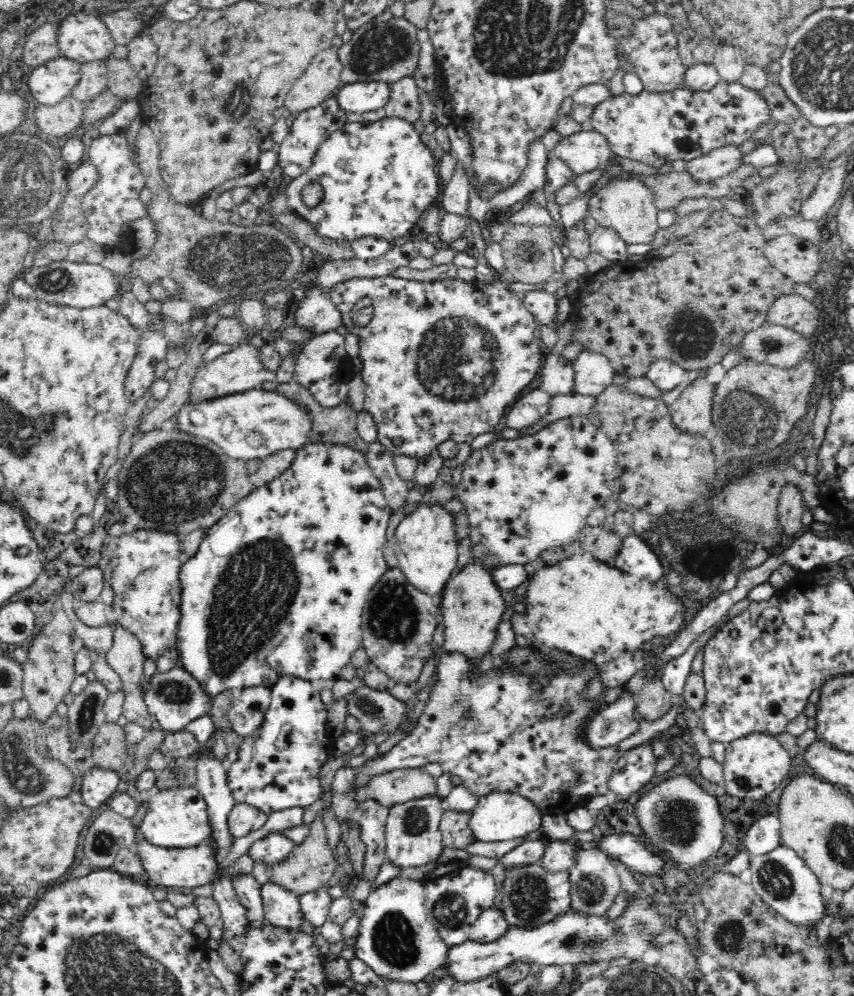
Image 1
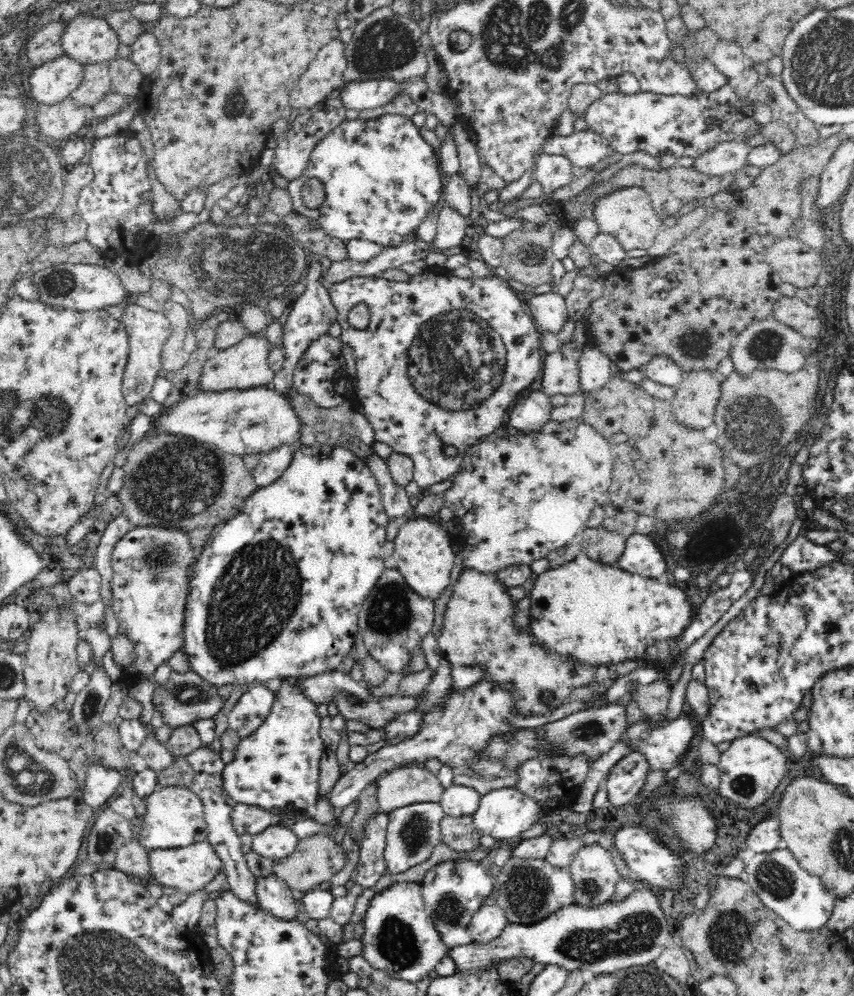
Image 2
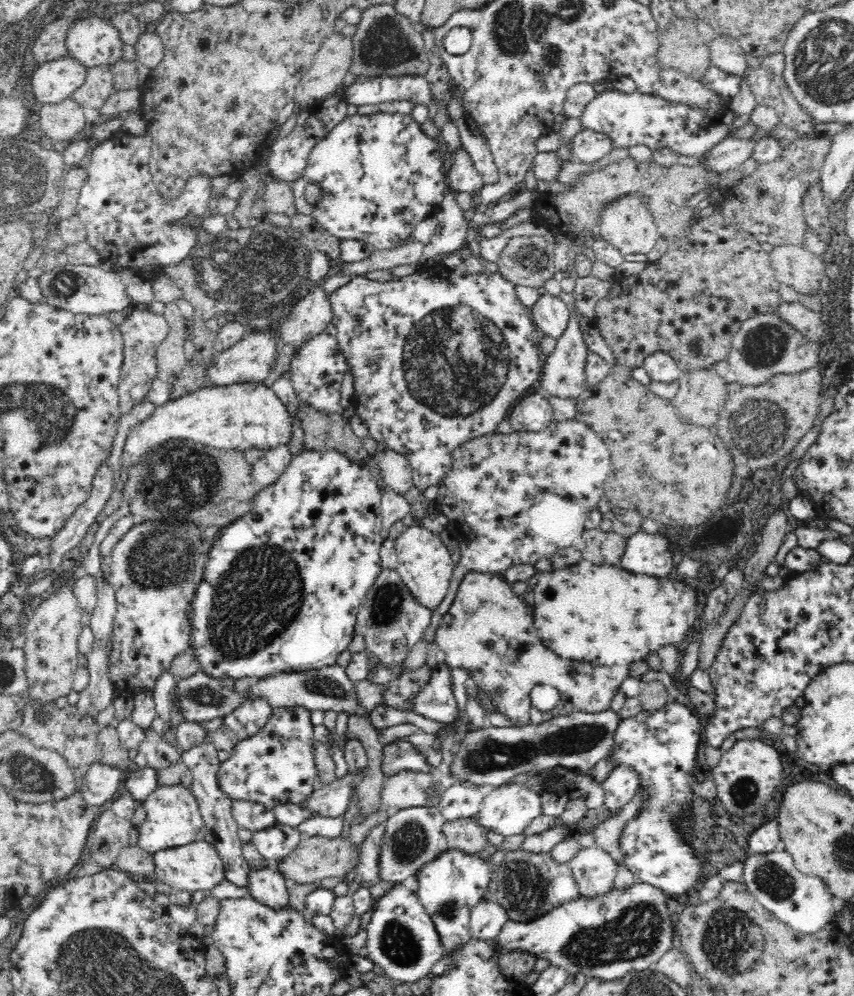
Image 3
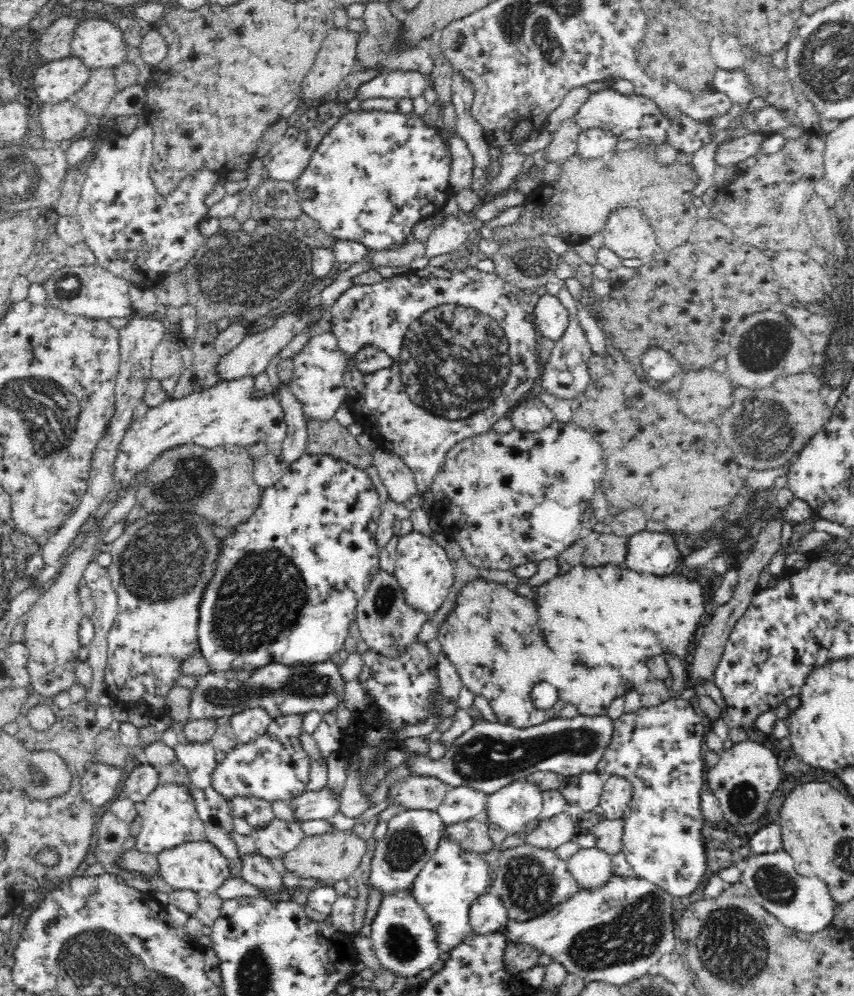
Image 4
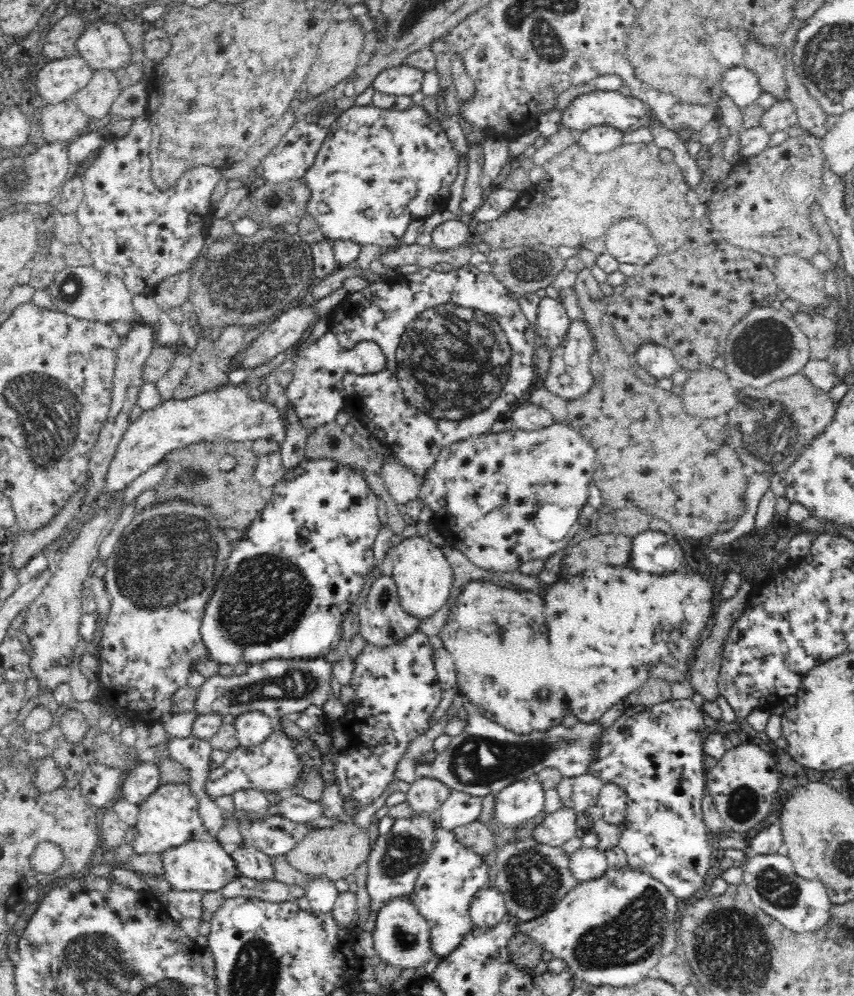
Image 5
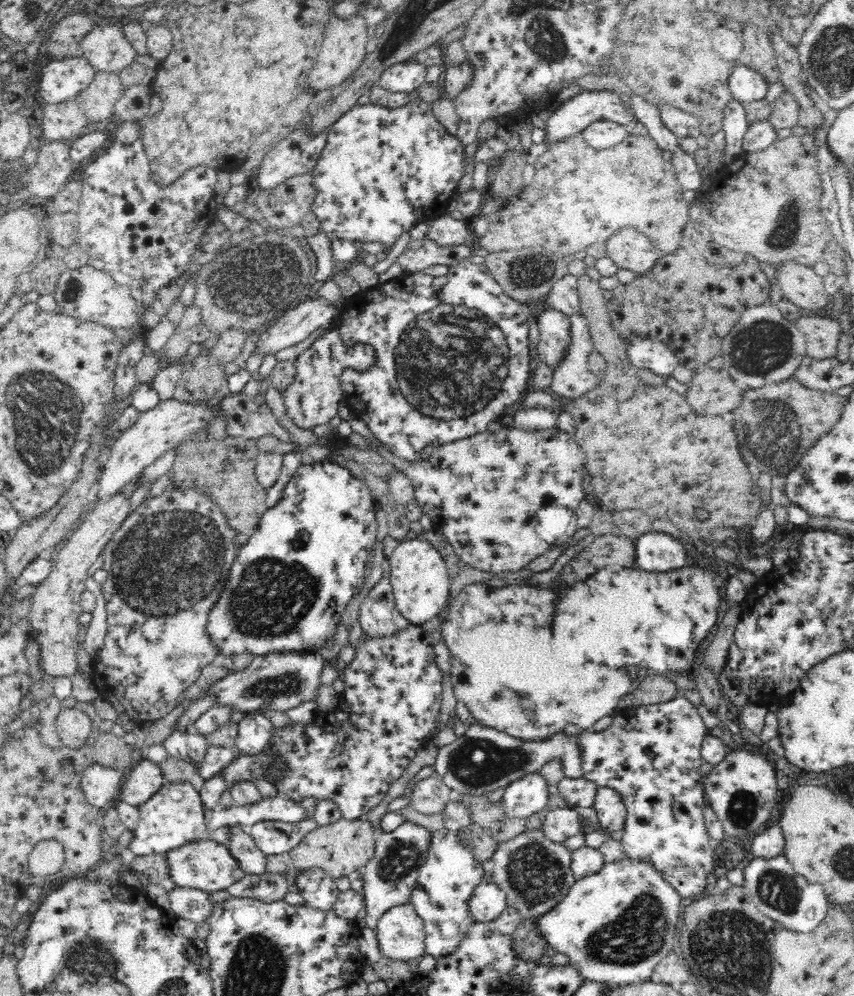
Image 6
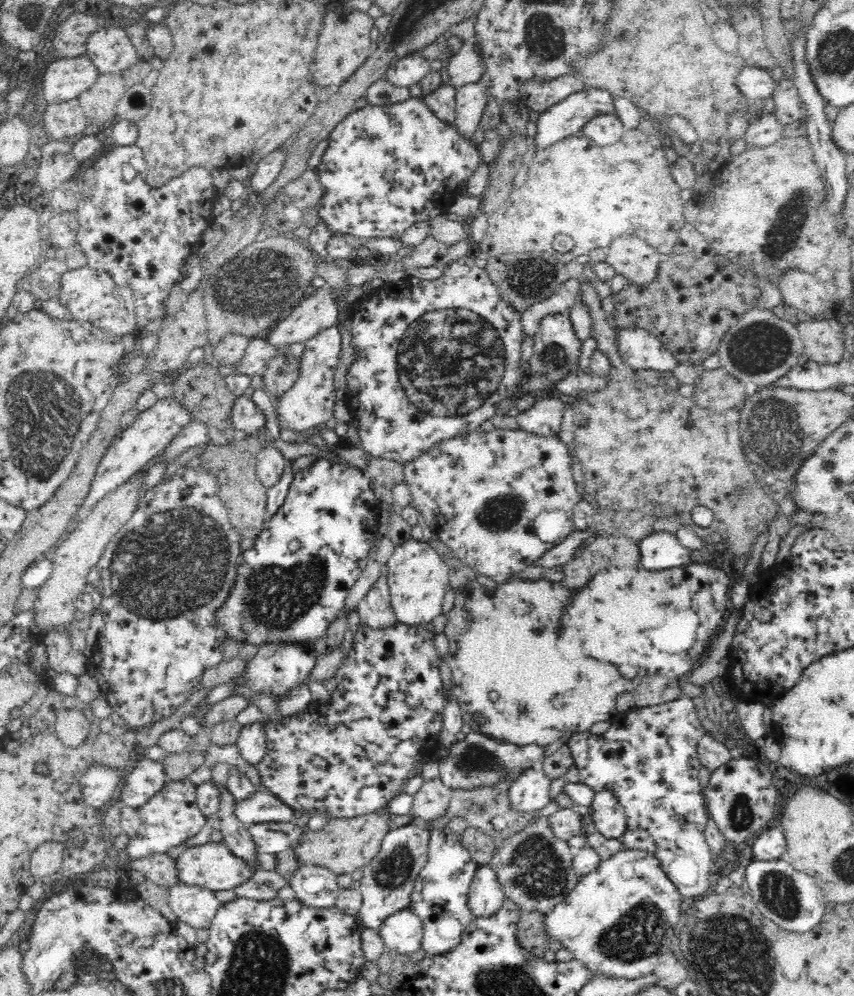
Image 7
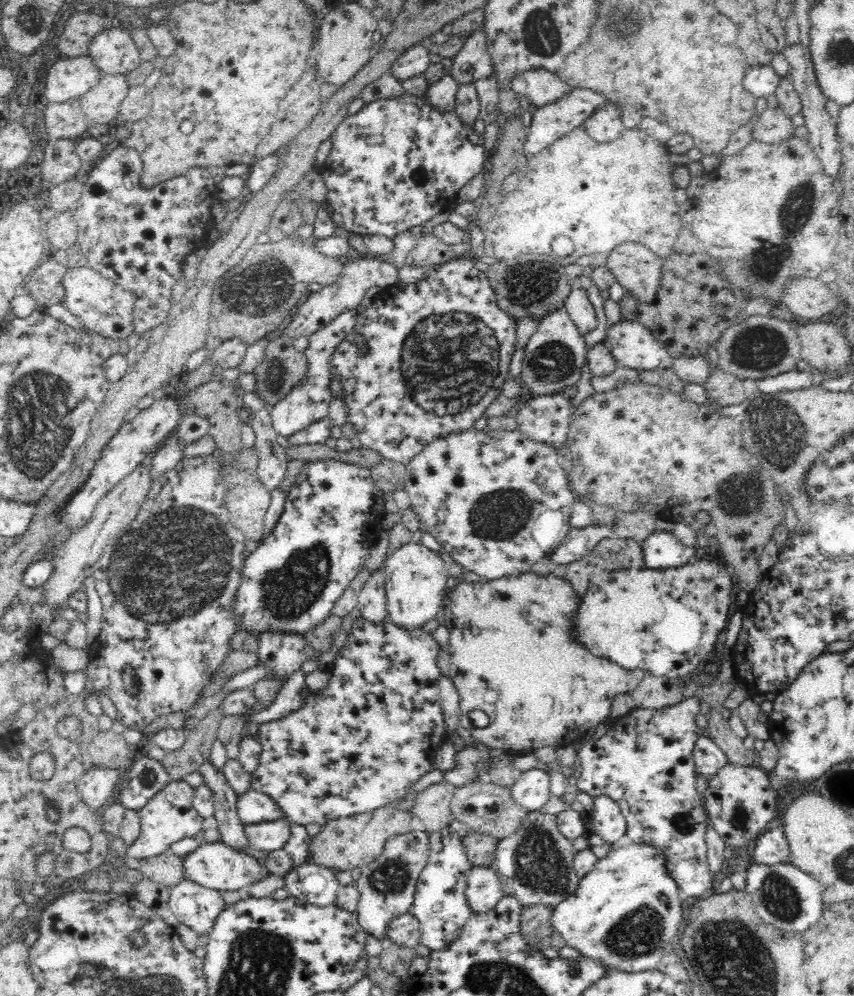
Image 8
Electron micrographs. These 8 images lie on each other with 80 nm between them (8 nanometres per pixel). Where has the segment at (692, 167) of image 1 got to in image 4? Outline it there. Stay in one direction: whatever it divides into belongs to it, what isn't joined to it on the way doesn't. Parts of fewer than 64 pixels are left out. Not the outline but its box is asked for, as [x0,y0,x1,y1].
[716,132,766,166]

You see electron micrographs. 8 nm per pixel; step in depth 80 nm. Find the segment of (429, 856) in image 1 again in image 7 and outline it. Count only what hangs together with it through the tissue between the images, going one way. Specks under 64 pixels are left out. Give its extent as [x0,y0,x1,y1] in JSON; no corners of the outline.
[357,823,430,932]

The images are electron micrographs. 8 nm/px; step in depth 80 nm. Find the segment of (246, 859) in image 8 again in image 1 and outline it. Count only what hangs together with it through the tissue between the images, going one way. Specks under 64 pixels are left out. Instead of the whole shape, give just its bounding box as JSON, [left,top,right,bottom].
[138,840,219,890]

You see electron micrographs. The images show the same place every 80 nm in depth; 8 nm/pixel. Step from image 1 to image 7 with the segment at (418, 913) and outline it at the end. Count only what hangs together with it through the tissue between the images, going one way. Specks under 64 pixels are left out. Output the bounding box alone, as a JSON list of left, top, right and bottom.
[379,908,423,954]

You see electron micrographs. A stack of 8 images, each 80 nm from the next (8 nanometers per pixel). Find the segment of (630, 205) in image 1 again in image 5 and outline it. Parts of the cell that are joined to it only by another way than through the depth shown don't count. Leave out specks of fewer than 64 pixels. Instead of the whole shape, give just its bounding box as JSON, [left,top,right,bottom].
[604,217,660,268]

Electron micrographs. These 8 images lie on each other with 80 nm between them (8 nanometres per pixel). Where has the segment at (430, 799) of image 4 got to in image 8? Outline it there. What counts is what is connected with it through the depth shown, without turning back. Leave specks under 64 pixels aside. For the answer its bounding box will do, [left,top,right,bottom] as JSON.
[412,784,456,834]

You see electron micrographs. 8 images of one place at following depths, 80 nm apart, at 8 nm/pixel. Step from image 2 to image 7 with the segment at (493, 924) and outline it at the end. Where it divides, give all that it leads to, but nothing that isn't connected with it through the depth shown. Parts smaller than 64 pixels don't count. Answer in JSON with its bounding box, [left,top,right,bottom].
[468,865,506,917]

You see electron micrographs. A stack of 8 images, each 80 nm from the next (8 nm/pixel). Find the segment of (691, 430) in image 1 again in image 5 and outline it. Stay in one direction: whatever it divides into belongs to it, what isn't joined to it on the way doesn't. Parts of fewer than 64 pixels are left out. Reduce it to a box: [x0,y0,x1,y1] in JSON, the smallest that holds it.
[679,366,738,417]

